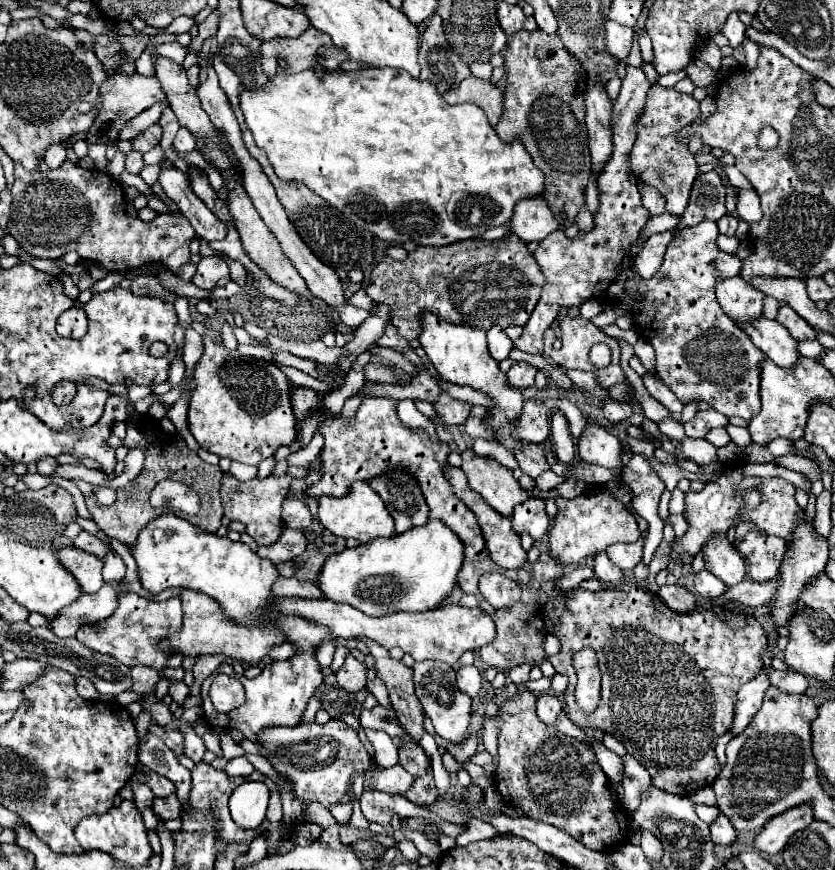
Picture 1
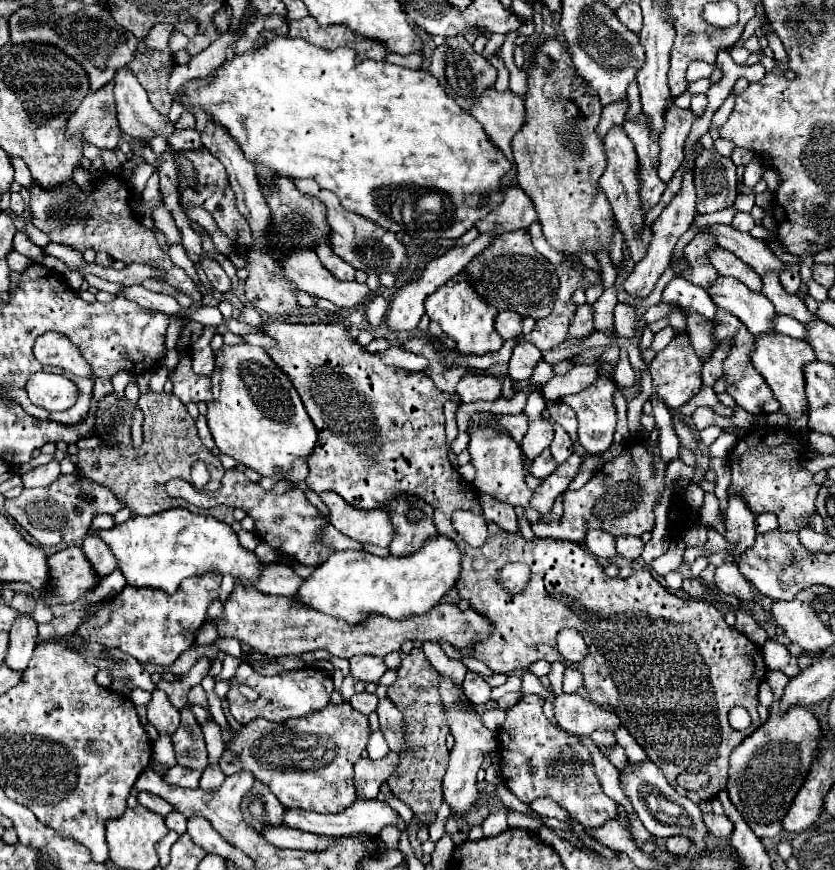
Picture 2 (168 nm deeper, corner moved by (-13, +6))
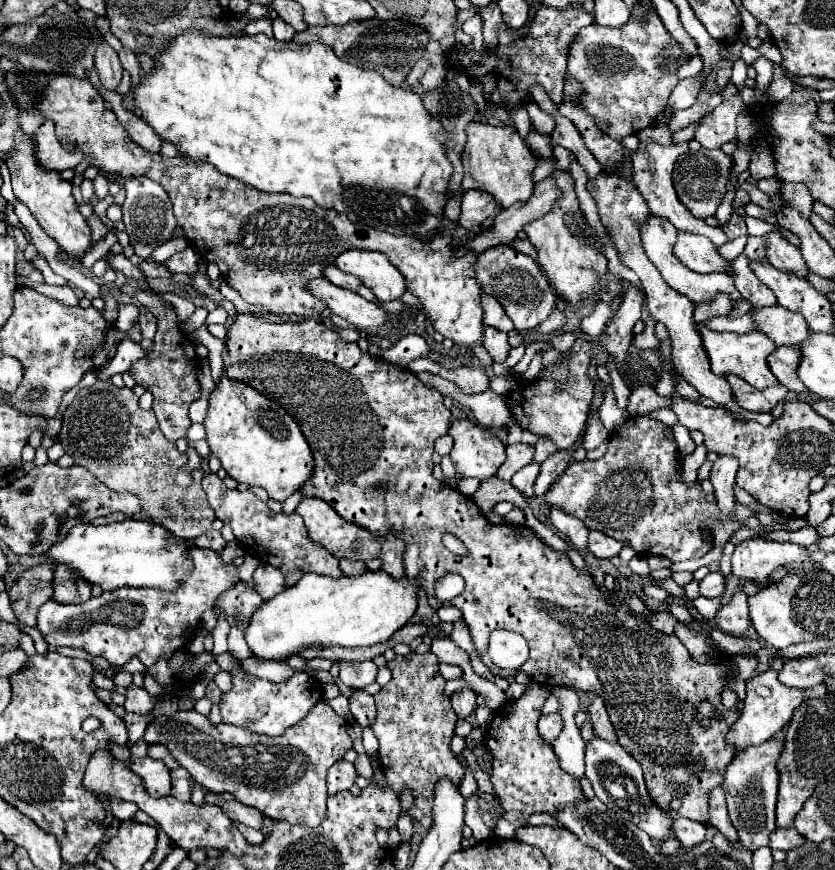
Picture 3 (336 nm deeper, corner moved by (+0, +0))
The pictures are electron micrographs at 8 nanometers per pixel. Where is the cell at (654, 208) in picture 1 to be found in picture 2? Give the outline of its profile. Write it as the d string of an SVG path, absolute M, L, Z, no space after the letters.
M670 105L666 109L666 129L658 141L660 143L658 175L664 183L668 183L674 171L680 167L684 159L684 141L696 119L698 117L692 109L678 109L676 105Z

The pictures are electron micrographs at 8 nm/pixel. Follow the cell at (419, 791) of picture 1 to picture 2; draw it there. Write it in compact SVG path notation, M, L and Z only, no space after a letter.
M412 649L410 653L402 653L402 665L398 669L398 679L388 687L388 697L402 713L402 723L406 725L406 741L410 741L410 749L400 753L398 769L390 775L388 787L394 795L398 795L414 815L436 813L442 805L442 777L448 765L448 747L446 737L450 735L446 711L442 697L438 693L440 673L430 665L422 649Z

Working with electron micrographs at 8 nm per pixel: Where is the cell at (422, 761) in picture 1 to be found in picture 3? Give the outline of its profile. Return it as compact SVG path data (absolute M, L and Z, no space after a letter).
M357 689L349 703L351 703L351 713L353 713L355 721L357 721L363 729L369 729L371 723L375 721L375 717L377 717L377 707L375 707L373 697L367 695L367 693L363 693L361 689Z

